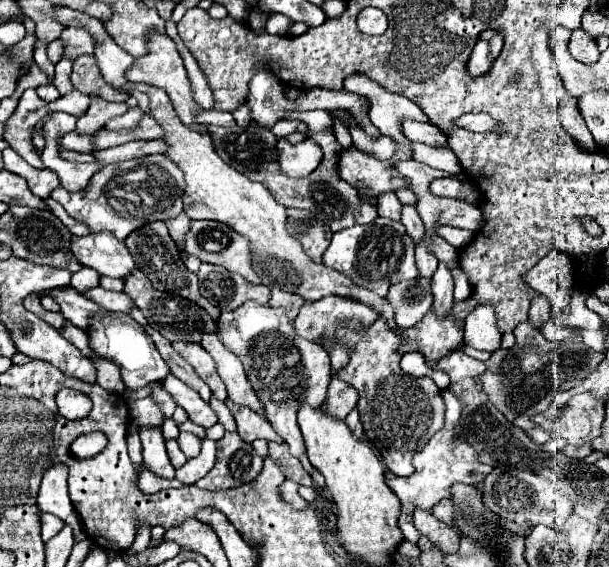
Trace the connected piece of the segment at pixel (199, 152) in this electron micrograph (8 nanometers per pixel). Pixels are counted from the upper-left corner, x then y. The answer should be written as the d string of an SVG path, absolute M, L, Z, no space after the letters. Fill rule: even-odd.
M127 83L127 89L129 91L139 89L149 95L153 119L167 133L165 141L169 143L169 151L165 155L171 157L179 165L179 169L185 173L185 183L187 183L185 199L183 199L185 213L191 219L211 219L211 221L225 223L225 225L233 227L237 233L245 235L251 241L253 267L263 277L263 285L273 287L273 283L277 281L277 285L283 291L297 293L303 299L311 299L311 301L317 301L325 295L339 295L339 297L359 301L367 307L373 307L379 313L379 317L385 319L389 329L393 329L401 337L401 347L399 347L401 355L405 355L407 351L417 351L417 341L403 337L403 329L397 327L397 323L393 319L391 303L365 287L357 287L355 283L351 283L349 277L341 275L339 271L333 271L325 263L313 263L309 259L309 255L303 251L301 243L297 243L297 239L293 239L293 235L289 235L289 231L287 231L287 209L281 207L273 199L273 195L269 193L267 187L263 187L261 183L249 181L245 175L241 175L233 167L229 167L217 155L209 135L203 135L203 133L187 127L173 111L171 99L165 91L161 91L157 87L149 87L145 83Z

